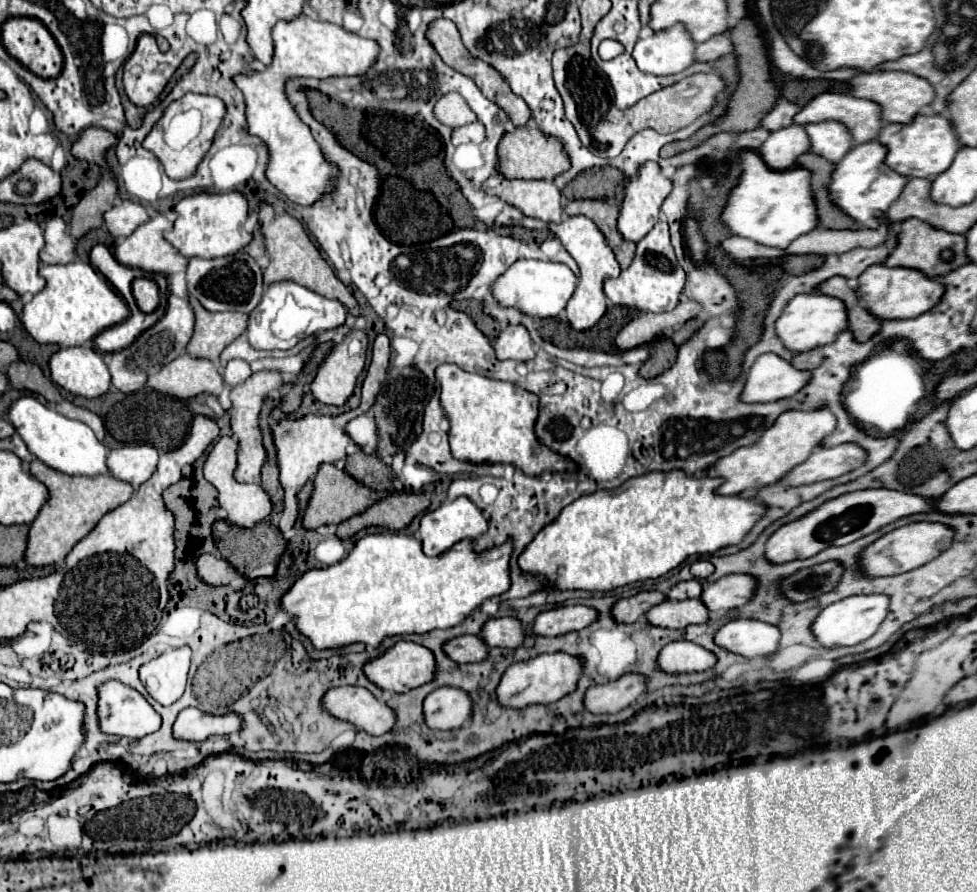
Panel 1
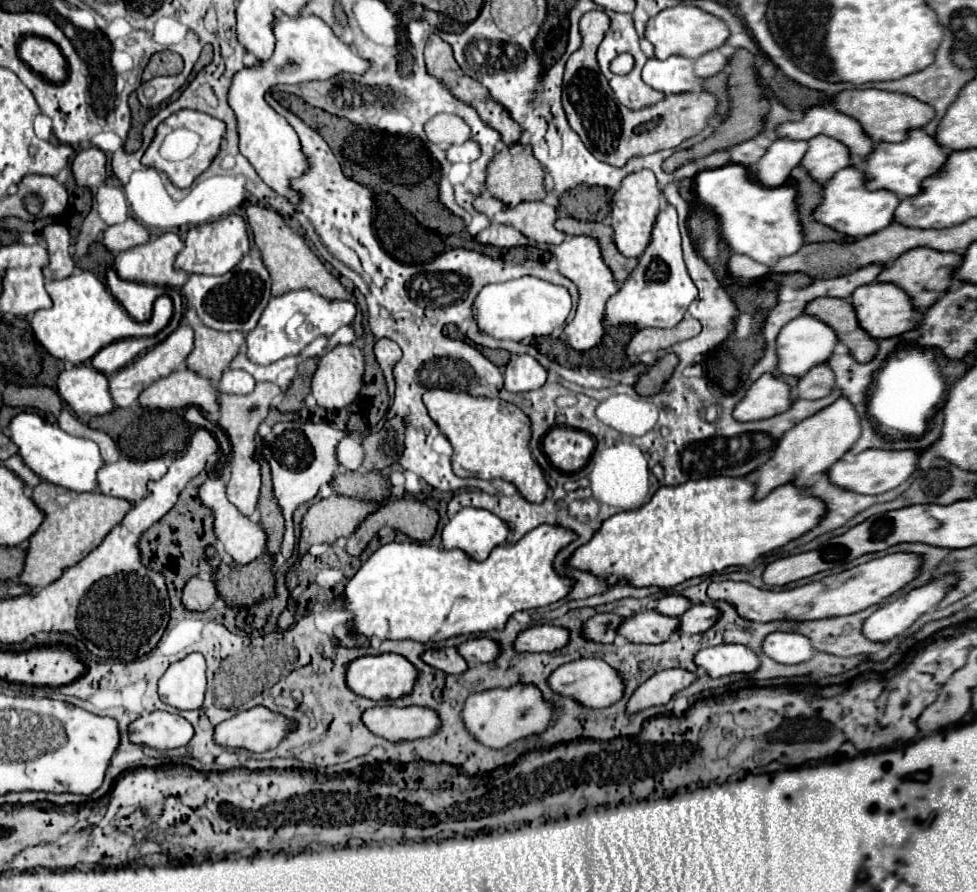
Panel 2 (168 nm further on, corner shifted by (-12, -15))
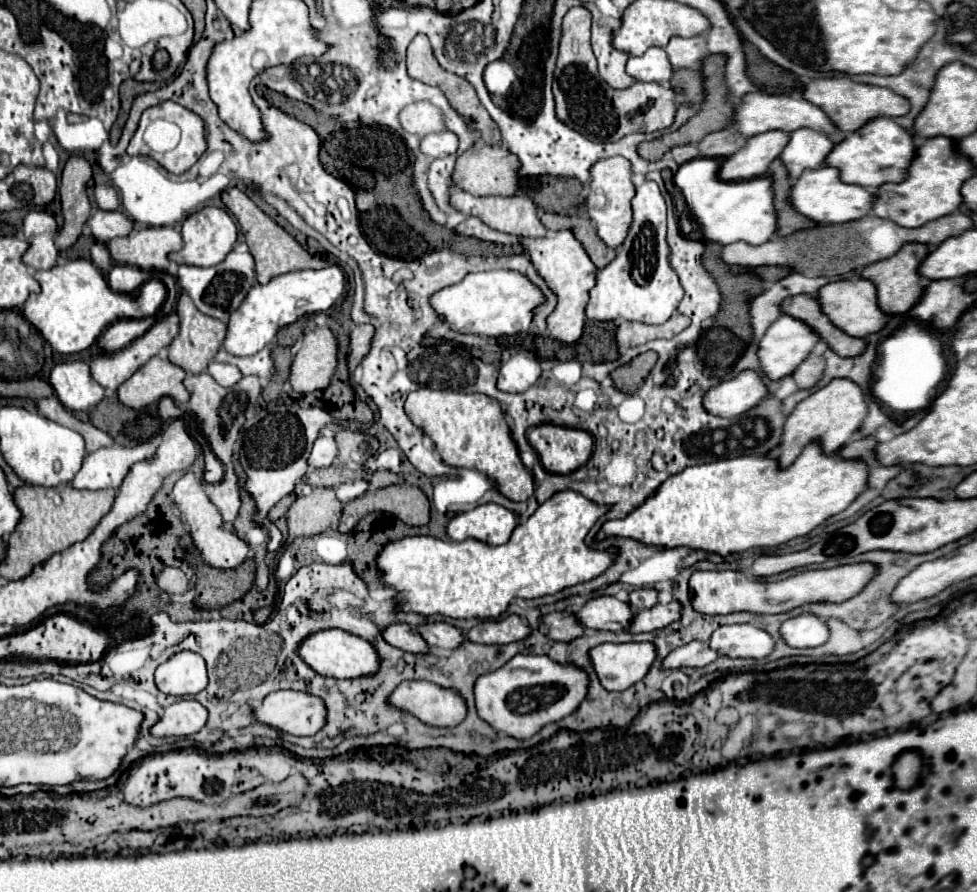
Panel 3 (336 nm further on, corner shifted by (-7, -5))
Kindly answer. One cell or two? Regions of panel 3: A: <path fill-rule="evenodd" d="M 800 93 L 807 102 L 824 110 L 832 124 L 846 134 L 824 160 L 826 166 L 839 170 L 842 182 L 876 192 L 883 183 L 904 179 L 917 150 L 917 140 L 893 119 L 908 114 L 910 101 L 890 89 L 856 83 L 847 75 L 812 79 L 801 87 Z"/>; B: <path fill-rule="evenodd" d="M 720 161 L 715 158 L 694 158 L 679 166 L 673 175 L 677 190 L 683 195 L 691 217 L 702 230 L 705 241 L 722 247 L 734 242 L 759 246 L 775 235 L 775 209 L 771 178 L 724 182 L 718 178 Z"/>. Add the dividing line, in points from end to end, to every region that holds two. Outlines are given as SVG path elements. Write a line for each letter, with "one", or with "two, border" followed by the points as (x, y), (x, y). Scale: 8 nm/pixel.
A: two, border (892, 119), (888, 115), (871, 117), (858, 129), (846, 134)
B: one

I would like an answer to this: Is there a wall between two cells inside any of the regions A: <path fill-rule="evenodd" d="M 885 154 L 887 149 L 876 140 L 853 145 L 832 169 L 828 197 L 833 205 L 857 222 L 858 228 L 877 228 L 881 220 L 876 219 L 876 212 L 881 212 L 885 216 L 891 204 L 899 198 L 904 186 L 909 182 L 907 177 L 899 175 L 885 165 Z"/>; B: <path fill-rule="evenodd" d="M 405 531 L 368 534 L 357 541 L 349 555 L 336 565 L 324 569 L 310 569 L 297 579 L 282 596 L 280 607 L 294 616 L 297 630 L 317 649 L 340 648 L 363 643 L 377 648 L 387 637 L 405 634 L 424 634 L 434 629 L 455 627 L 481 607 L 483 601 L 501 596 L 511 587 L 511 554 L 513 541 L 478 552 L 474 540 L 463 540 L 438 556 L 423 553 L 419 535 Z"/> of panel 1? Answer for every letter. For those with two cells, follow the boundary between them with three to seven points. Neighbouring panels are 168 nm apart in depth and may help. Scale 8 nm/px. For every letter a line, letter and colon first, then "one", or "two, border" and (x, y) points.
A: one
B: one

